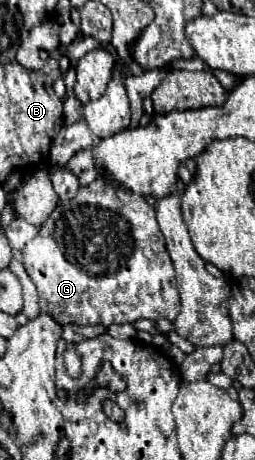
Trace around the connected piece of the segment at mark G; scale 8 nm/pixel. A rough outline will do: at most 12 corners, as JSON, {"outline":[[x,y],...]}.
{"outline":[[103,177],[23,247],[59,325],[179,313],[153,207]]}

